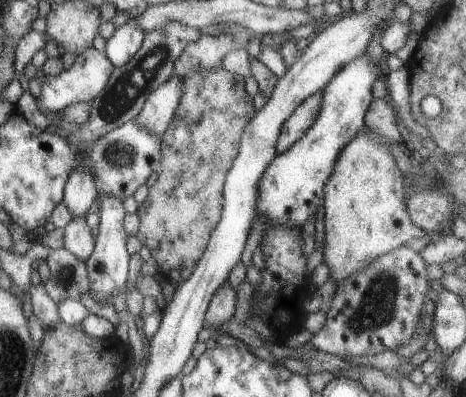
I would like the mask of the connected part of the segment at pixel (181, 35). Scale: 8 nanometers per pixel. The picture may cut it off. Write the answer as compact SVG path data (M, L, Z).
M172 22L162 29L152 30L144 35L143 42L135 56L125 65L114 67L107 84L101 92L90 102L89 120L80 129L72 134L66 134L72 144L77 144L84 149L95 142L101 135L120 127L129 120L133 120L141 110L148 94L162 85L172 73L174 62L179 58L183 49L200 37L196 28L186 27Z

